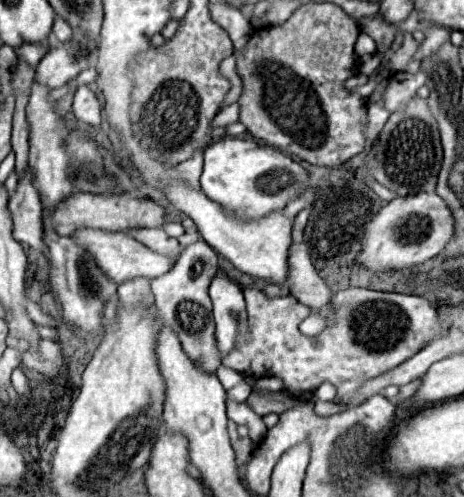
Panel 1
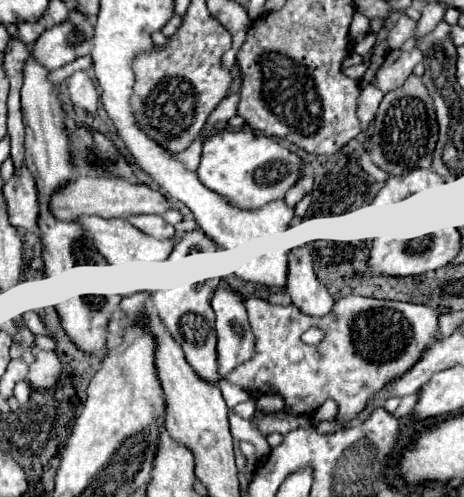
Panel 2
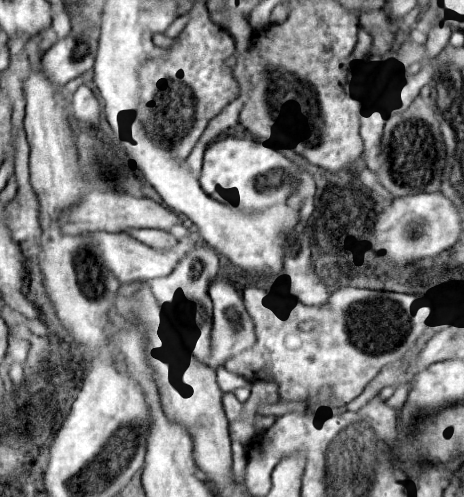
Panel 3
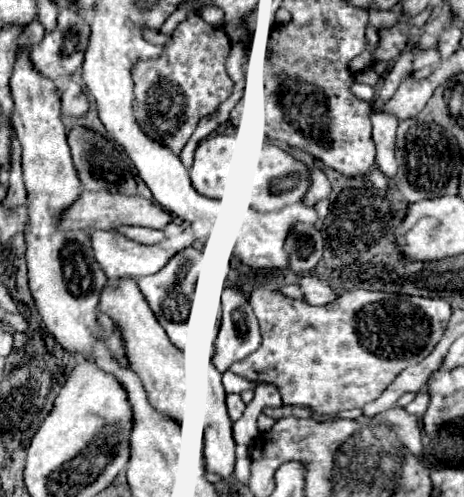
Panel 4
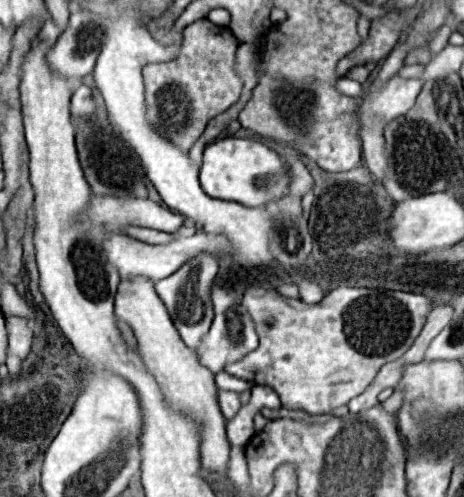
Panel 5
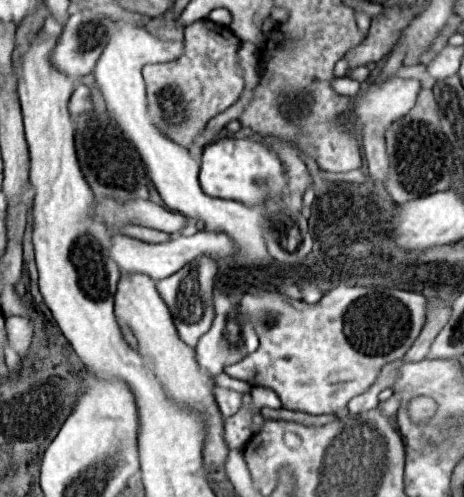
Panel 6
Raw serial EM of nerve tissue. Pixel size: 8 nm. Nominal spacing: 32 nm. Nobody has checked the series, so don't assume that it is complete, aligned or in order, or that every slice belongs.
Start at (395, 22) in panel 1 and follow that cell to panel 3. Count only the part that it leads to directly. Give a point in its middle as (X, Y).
(401, 1)

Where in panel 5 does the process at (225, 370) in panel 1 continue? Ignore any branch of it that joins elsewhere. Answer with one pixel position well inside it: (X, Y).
(225, 382)

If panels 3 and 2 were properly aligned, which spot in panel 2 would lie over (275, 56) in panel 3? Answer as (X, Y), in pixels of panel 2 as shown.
(272, 44)

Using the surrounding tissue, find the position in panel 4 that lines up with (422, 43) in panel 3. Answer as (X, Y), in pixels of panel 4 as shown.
(433, 46)

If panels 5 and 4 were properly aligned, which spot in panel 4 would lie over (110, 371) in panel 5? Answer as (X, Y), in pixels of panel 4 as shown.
(93, 367)

